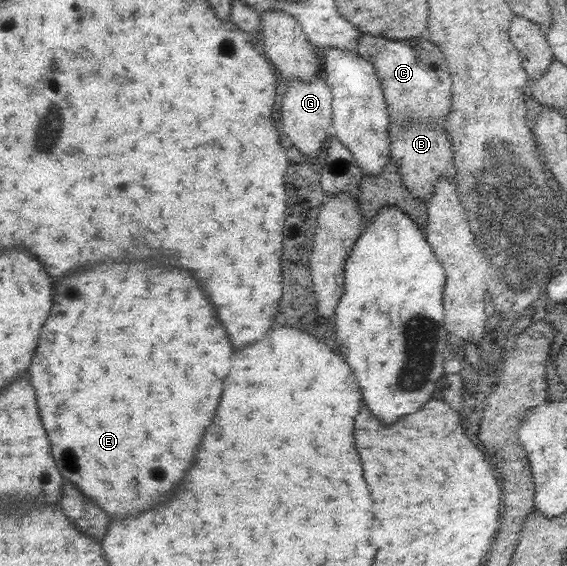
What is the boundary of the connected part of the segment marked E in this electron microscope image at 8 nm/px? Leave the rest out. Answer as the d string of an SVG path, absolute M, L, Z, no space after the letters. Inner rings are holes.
M152 261L102 263L62 279L54 291L54 305L46 321L46 327L42 327L40 343L30 367L30 383L36 389L40 419L46 427L52 445L52 457L62 477L72 481L86 497L94 499L94 503L98 503L110 519L136 515L148 511L150 507L166 503L166 499L174 495L176 485L184 479L186 471L194 463L194 451L202 441L200 437L204 435L206 427L212 423L212 417L220 403L222 383L230 371L230 355L232 355L232 345L228 333L224 325L218 321L212 303L206 299L204 291L188 271L168 269L164 265L154 265Z

